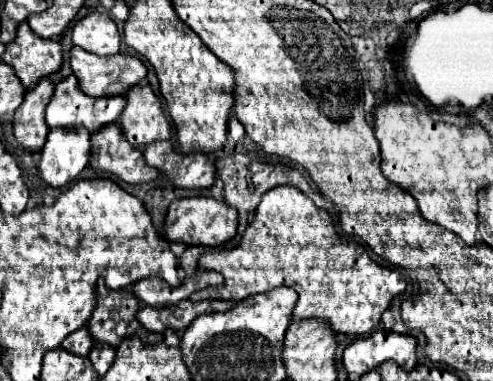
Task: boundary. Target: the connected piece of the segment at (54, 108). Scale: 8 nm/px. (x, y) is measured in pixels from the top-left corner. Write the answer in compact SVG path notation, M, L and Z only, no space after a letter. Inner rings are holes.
M69 75L67 79L63 79L61 83L55 85L55 93L53 93L53 97L47 105L47 111L45 111L45 121L51 129L53 127L65 127L65 129L83 127L89 133L97 133L103 125L115 123L119 119L119 113L123 111L123 105L125 105L123 97L107 97L107 101L91 101L91 97L87 97L79 89L79 83L75 81L75 75Z

